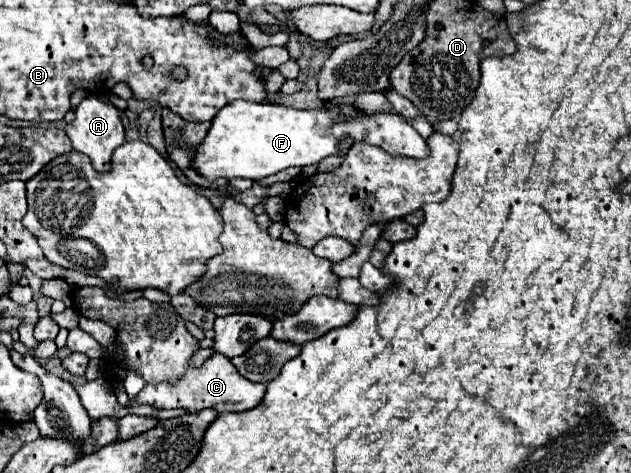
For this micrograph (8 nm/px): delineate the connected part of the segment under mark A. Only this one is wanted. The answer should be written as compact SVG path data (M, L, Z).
M88 96L76 108L74 122L66 124L64 130L66 130L66 134L68 134L70 142L72 142L72 148L76 152L86 154L92 160L92 166L94 166L96 172L112 170L112 152L124 142L124 126L122 126L118 108L114 108L112 104L102 102L96 96Z

